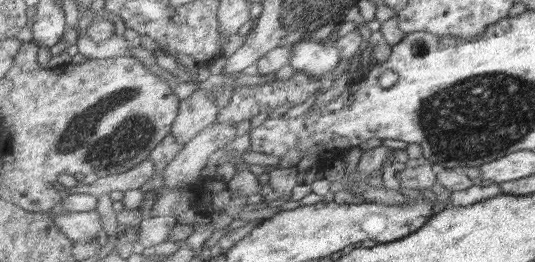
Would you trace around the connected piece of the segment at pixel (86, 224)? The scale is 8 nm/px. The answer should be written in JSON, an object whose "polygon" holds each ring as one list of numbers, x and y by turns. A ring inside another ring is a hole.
{"polygon":[[62,209,58,214,46,212,54,222,72,239,90,237,95,240,96,234,102,229,102,218,97,211,74,212]]}

